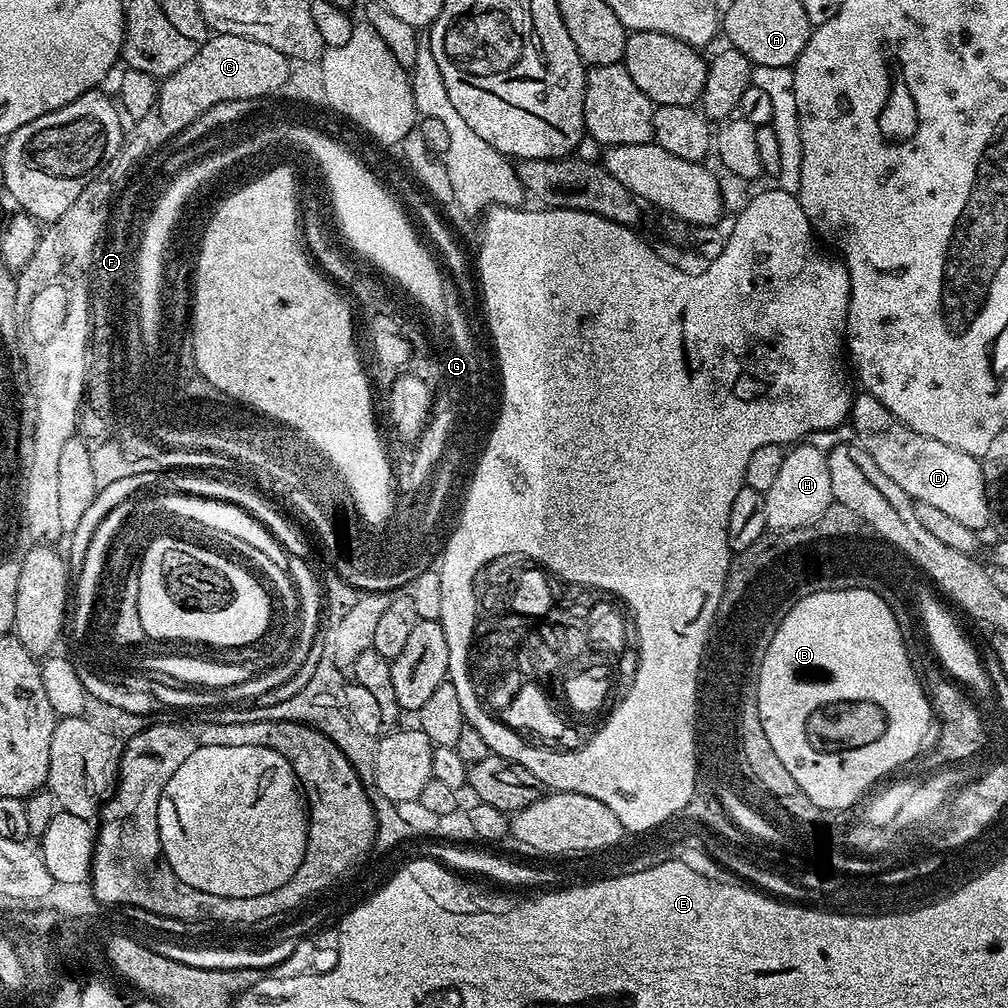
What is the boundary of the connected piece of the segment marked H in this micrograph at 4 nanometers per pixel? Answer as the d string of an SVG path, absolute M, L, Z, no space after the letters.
M800 442L791 447L783 458L782 467L776 475L776 479L770 486L770 490L764 493L766 502L766 522L768 532L793 532L799 528L810 528L822 514L833 504L832 491L830 490L830 466L825 451L808 444L812 442Z

